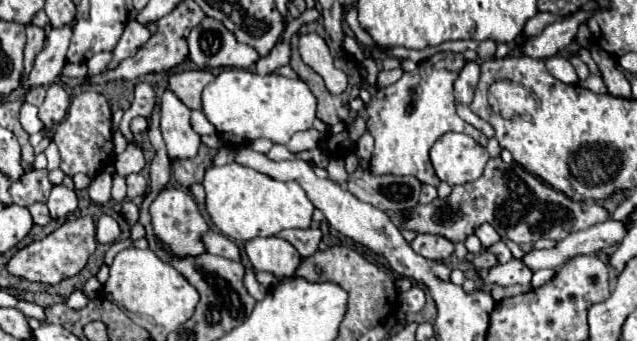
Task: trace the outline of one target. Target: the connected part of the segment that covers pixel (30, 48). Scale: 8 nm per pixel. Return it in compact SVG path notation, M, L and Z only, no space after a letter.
M29 24L27 26L27 46L25 46L25 74L31 70L35 56L43 50L43 44L45 44L45 30L35 24Z

